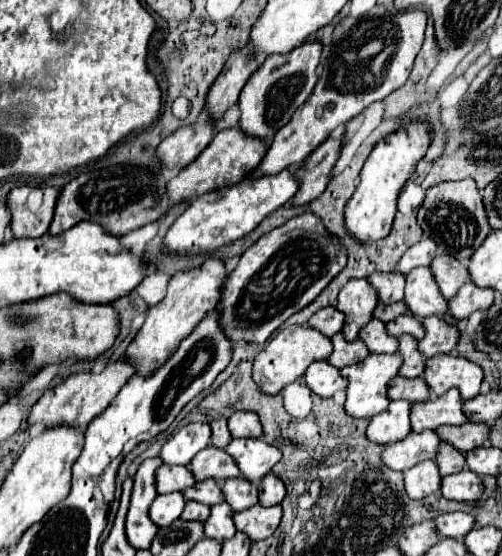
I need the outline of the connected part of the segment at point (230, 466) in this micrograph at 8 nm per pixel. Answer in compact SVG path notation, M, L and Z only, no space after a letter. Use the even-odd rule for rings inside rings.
M207 446L203 452L199 452L195 456L195 460L191 460L189 468L193 470L197 482L205 480L205 478L227 480L227 478L239 476L239 468L235 468L235 460L231 460L231 456L227 456L225 450L211 448L211 446Z

